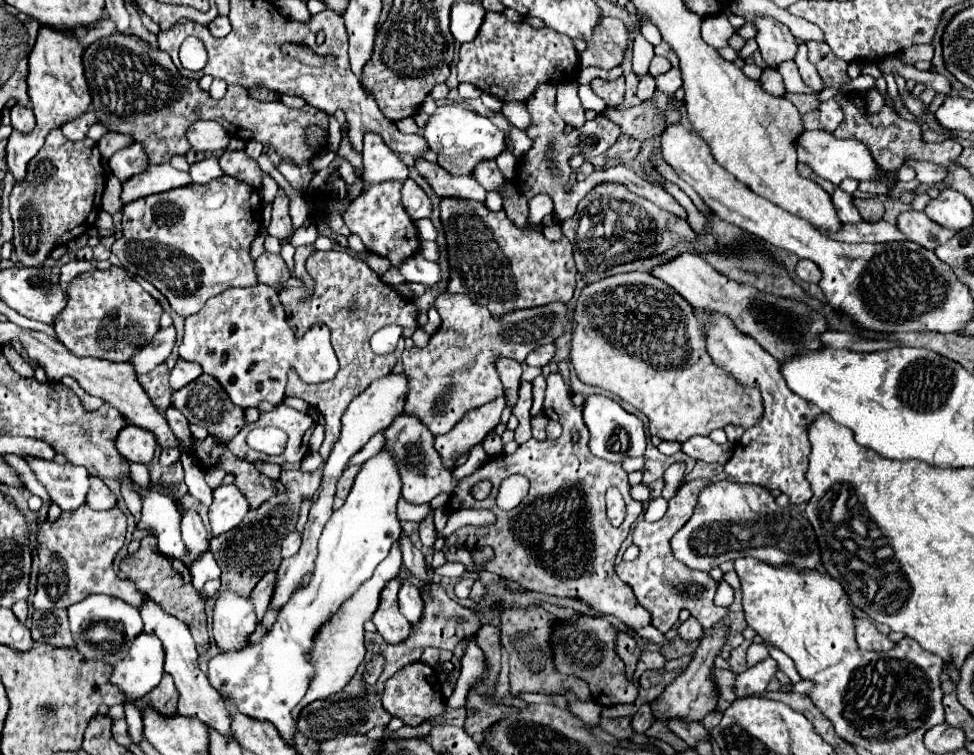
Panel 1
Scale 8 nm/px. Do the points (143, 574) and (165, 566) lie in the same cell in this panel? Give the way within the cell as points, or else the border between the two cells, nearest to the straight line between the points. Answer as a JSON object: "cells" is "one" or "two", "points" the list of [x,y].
{"cells":"one","points":[[154,567]]}

